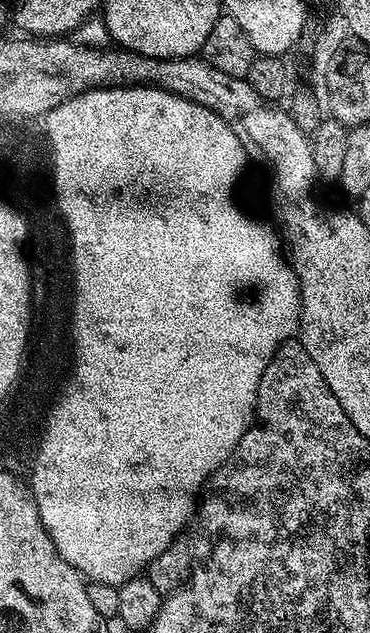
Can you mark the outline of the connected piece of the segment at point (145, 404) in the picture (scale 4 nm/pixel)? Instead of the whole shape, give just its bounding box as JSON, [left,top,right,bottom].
[31,88,301,585]

